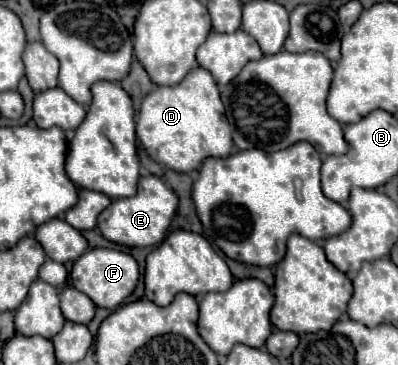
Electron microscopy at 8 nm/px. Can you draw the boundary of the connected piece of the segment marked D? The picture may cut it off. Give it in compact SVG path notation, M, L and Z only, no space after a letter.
M194 68L180 84L154 88L142 100L136 136L154 162L176 172L198 170L206 156L228 156L232 152L230 124L226 124L220 92L210 72Z

